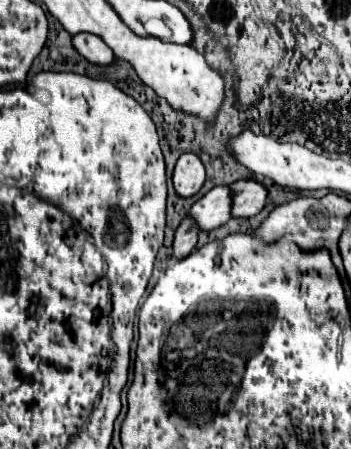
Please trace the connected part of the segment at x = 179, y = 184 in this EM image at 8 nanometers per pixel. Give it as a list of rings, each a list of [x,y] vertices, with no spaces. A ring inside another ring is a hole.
[[[194,153],[180,155],[180,159],[174,167],[174,175],[172,175],[176,193],[180,197],[196,195],[200,191],[204,179],[206,179],[206,173],[204,173],[204,165],[198,159],[198,155],[194,155]]]

